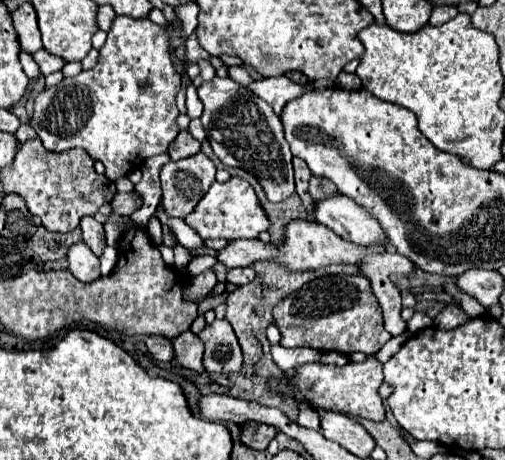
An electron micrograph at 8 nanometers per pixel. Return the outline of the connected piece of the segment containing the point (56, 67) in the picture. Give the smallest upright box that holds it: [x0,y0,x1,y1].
[33,49,65,75]

